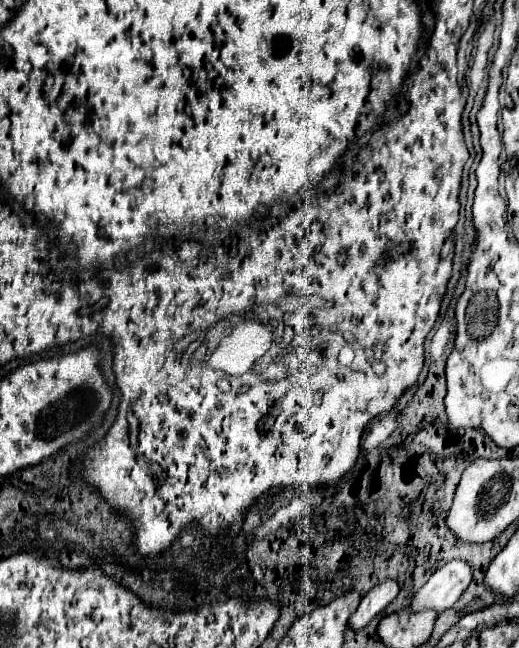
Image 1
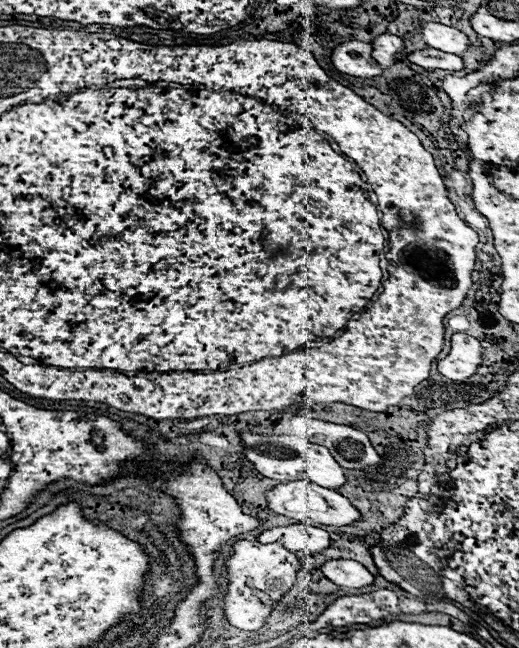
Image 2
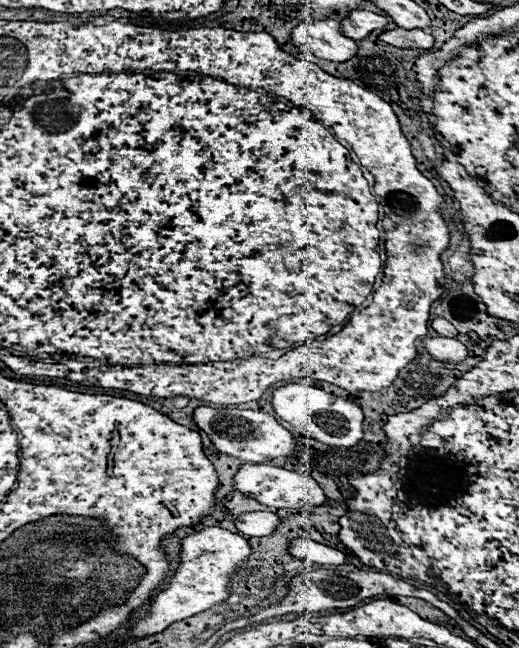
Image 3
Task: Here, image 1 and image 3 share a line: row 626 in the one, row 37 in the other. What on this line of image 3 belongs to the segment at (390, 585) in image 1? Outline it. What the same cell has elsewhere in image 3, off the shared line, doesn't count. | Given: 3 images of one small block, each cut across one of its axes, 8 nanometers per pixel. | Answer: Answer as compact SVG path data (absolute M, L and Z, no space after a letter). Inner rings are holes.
M350 10L346 18L340 22L340 30L344 36L352 36L352 40L366 38L372 30L384 30L388 20L380 14L368 12L368 10Z

